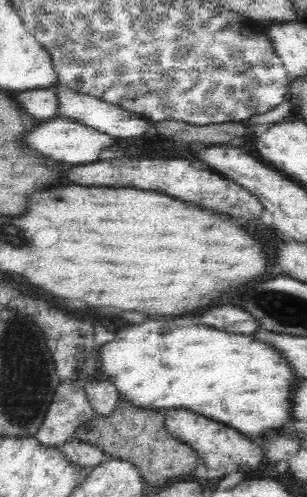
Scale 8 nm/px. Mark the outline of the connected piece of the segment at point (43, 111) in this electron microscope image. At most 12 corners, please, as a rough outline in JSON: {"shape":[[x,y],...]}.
{"shape":[[53,88],[18,92],[16,102],[38,120],[58,115]]}

